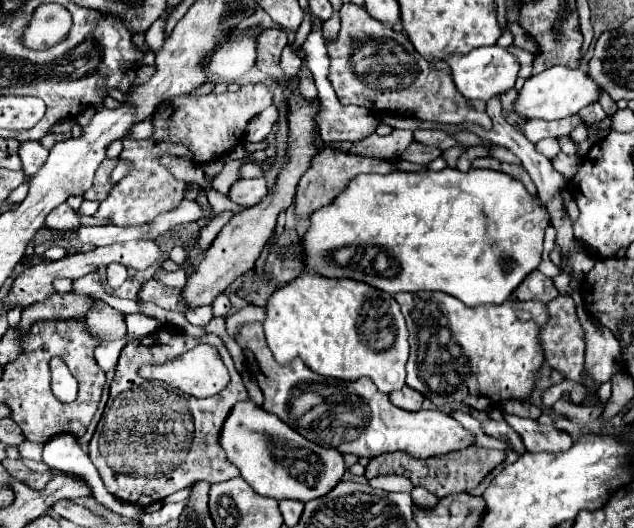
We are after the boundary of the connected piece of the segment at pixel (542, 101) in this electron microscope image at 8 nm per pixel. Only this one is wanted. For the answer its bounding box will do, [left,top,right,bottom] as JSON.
[513,67,599,119]

